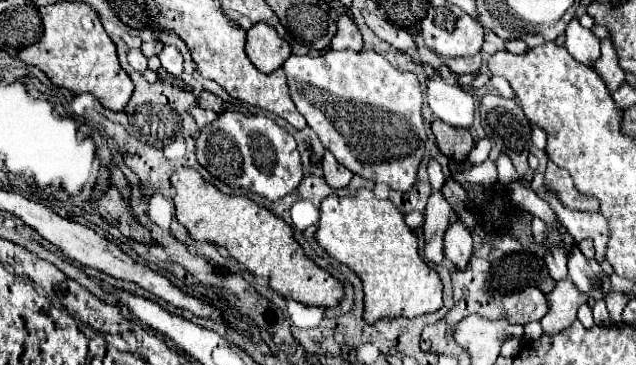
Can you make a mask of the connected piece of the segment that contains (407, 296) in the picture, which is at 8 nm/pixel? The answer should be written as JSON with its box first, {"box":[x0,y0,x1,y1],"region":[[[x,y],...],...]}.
{"box":[314,188,442,324],"region":[[[360,188],[354,196],[328,196],[320,204],[320,220],[314,238],[334,260],[348,266],[362,280],[362,316],[368,324],[388,316],[414,318],[440,310],[442,282],[418,256],[416,236],[390,200],[380,200],[366,188]]]}

